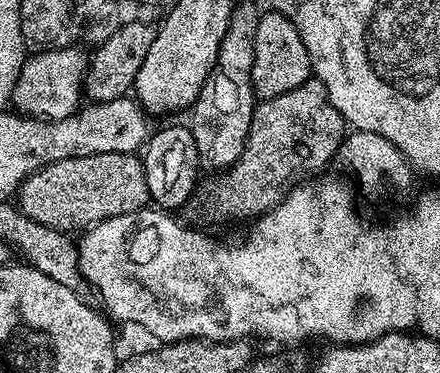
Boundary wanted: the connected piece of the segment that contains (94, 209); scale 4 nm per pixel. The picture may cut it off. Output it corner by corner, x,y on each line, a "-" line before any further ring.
104,152
60,160
29,174
16,191
16,205
24,216
63,232
82,232
112,216
147,209
150,201
143,159
137,153

